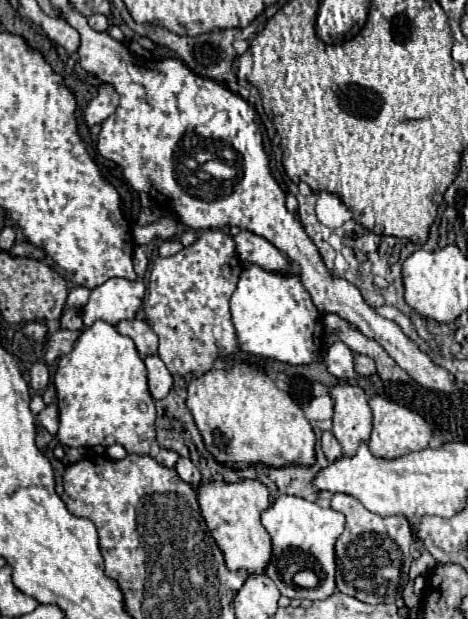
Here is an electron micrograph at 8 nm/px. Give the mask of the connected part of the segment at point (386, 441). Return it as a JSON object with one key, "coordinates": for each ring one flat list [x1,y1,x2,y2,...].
{"coordinates":[[374,396,370,400,370,408,374,414,374,430,372,430,372,436,368,442,368,448,372,450,372,454,376,454,378,458,400,458,404,454,428,448,432,430,422,416,418,416,416,412,412,412,400,404,394,404,386,398,380,398,380,396]]}

